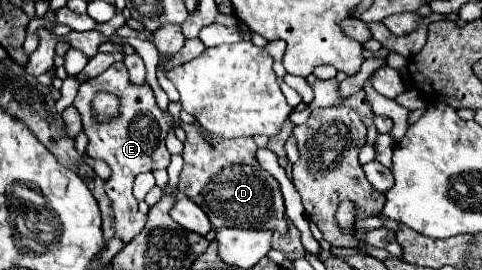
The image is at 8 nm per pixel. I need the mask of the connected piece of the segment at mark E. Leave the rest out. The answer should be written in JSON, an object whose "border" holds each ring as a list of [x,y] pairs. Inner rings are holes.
{"border":[[[113,63],[99,77],[85,81],[79,87],[79,93],[73,101],[73,105],[81,113],[83,131],[89,137],[89,145],[87,145],[85,153],[93,159],[103,159],[113,171],[111,179],[105,183],[105,191],[113,203],[115,231],[125,243],[129,243],[135,235],[139,235],[143,231],[143,227],[147,223],[147,215],[139,213],[139,207],[137,207],[139,203],[133,195],[133,179],[135,179],[135,175],[145,173],[145,171],[167,169],[169,151],[165,149],[165,137],[167,137],[169,127],[173,125],[173,117],[157,107],[153,89],[149,87],[147,81],[141,85],[129,81],[129,73],[123,63]],[[101,91],[113,93],[119,99],[119,115],[109,121],[99,121],[99,125],[95,125],[95,121],[91,121],[91,101],[95,99],[95,93],[101,93]]]}

